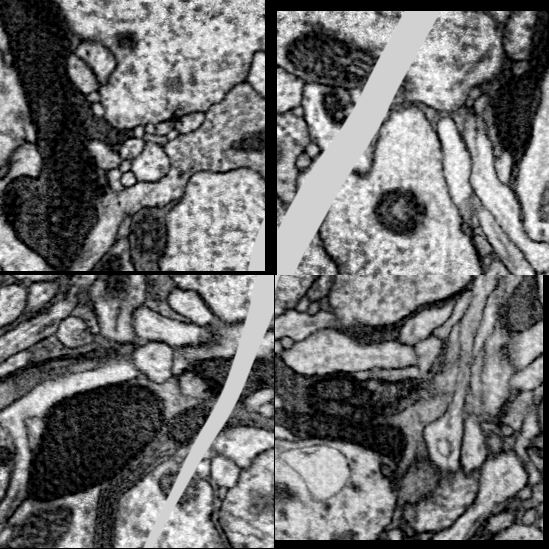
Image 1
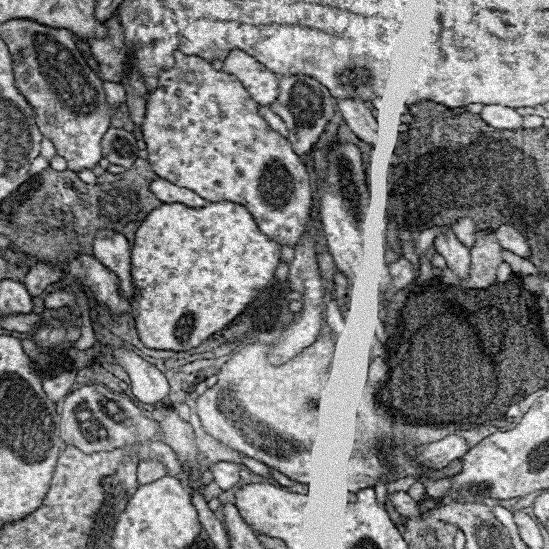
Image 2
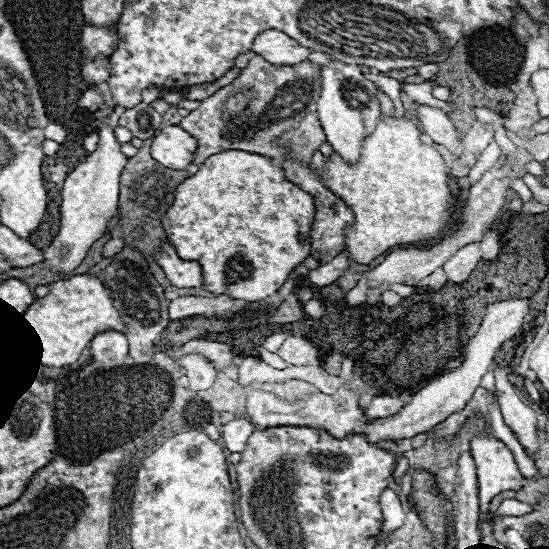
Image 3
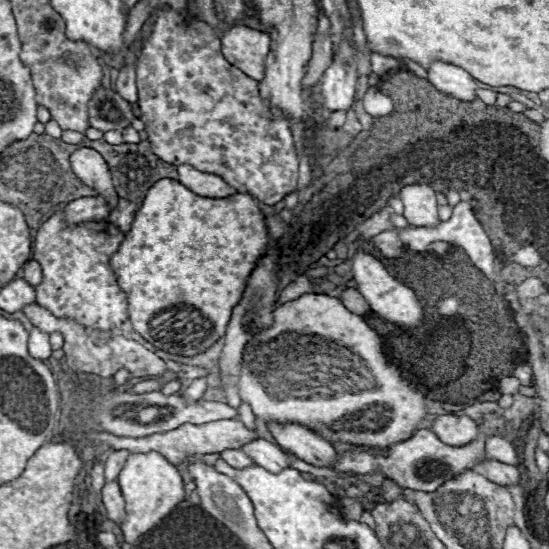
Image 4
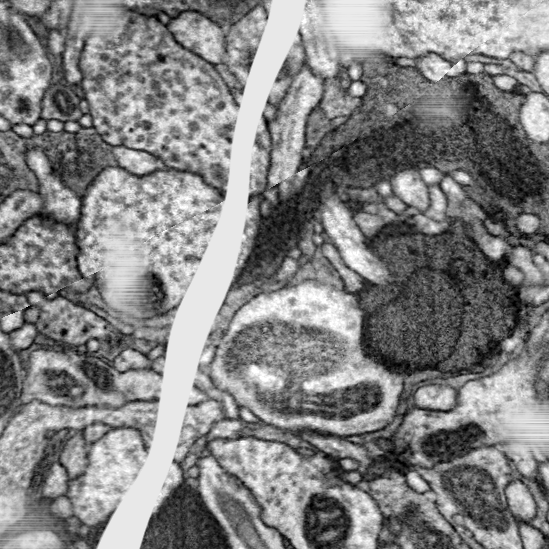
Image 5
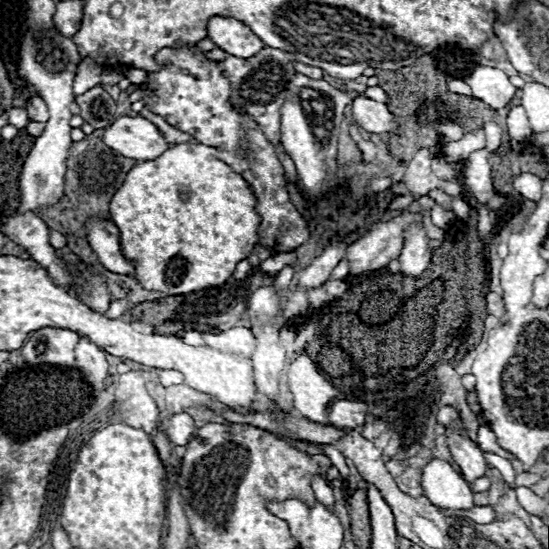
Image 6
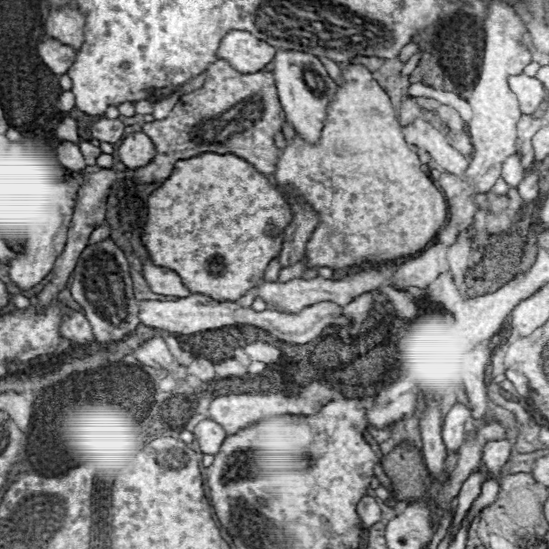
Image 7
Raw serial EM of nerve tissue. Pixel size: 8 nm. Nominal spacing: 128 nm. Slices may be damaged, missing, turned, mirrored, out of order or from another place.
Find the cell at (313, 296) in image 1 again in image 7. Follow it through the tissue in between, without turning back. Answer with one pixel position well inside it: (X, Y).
(305, 220)

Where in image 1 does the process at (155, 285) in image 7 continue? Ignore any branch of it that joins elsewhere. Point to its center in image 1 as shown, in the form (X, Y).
(183, 302)

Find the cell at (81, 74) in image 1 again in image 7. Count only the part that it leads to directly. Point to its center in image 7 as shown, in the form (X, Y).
(58, 57)

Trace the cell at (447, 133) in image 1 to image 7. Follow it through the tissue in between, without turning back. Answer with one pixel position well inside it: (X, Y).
(411, 111)

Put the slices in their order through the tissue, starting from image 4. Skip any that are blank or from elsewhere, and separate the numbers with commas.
4, 5, 2, 6, 3, 7, 1

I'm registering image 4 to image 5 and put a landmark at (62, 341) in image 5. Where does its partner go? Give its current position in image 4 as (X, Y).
(91, 361)

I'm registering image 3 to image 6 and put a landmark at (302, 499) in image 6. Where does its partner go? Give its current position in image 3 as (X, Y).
(366, 499)

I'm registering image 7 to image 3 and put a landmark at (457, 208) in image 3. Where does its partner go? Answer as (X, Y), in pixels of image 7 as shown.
(427, 206)

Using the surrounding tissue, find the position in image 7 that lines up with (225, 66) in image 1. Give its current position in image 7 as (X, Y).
(197, 44)

